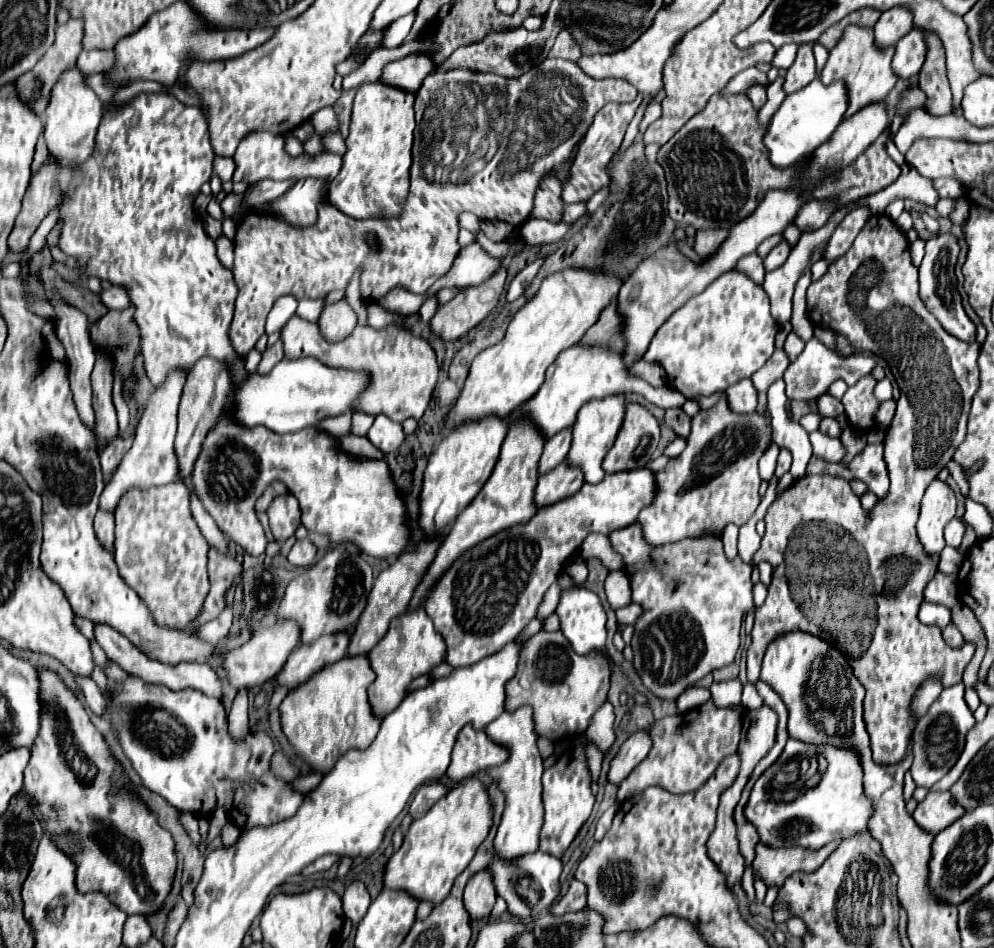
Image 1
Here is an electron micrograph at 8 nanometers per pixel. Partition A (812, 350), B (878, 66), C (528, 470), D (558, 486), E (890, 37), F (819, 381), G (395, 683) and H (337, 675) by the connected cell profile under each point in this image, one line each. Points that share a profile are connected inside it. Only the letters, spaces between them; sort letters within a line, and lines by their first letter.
A F
B
C
D
E
G
H

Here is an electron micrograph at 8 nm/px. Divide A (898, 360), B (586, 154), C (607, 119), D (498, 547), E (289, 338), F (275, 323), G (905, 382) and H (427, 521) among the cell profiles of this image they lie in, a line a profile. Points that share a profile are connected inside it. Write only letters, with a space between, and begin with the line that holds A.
A G
B C
D
E
F
H

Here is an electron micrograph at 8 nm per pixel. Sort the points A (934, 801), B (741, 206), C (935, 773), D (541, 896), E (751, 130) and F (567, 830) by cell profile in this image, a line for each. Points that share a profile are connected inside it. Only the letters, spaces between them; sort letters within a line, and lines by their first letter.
A
B E
C
D
F

